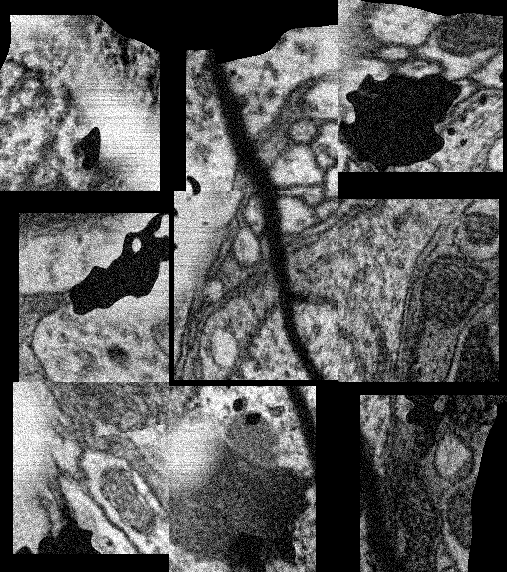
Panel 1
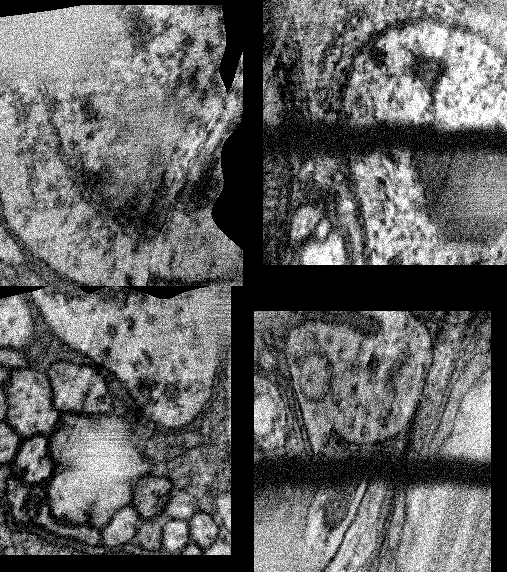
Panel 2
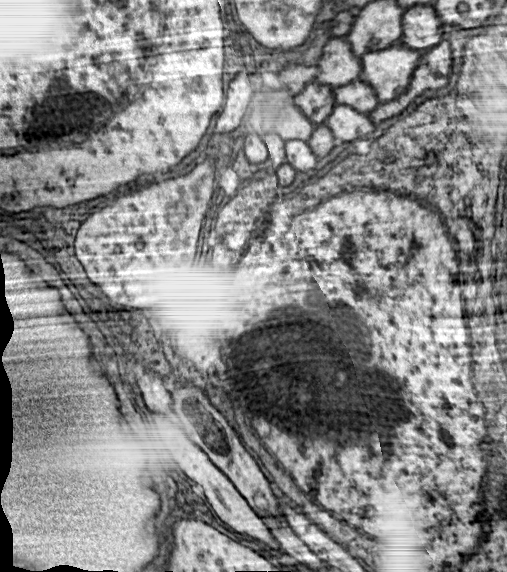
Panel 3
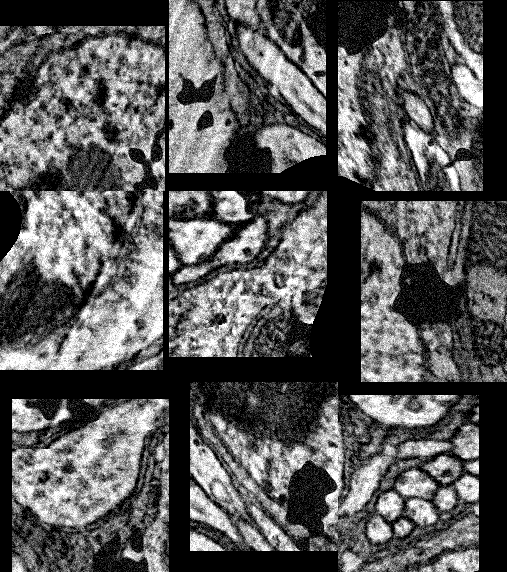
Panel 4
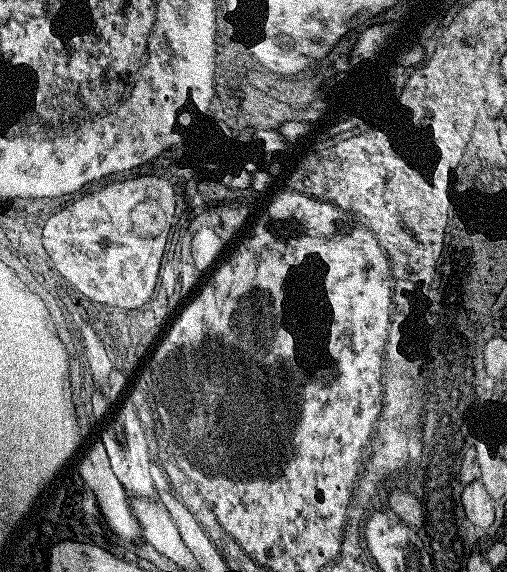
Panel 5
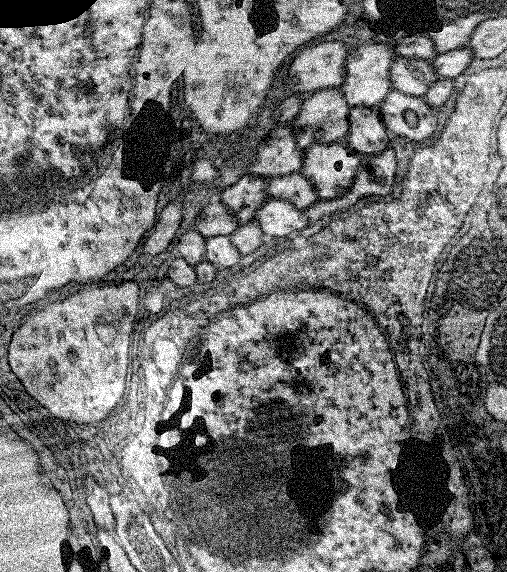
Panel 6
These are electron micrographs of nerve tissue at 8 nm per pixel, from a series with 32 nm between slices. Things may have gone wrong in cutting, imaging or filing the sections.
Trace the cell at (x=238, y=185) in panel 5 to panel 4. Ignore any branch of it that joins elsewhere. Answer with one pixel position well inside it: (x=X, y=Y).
(x=377, y=530)

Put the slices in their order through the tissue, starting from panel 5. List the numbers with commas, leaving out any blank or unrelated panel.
5, 2, 1, 6, 3, 4

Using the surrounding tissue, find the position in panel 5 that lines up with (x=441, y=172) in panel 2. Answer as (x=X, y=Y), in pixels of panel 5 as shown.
(x=275, y=408)

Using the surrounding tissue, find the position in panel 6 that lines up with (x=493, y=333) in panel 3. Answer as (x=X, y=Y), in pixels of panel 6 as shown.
(x=429, y=391)

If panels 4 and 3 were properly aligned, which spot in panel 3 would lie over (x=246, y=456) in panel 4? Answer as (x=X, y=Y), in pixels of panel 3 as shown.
(x=291, y=462)

